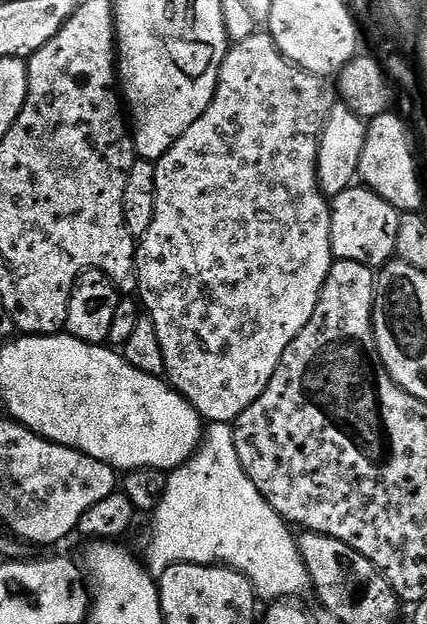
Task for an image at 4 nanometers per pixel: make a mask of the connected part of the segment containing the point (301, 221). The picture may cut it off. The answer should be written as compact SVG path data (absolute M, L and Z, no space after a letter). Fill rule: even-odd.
M259 33L248 37L248 41L233 44L226 52L226 60L220 69L216 93L204 109L204 113L164 153L164 157L154 163L156 169L156 217L148 233L141 236L136 247L136 266L138 269L137 298L145 314L154 323L156 337L160 337L160 349L164 353L165 378L171 387L183 395L198 410L203 420L210 423L233 424L268 389L284 349L296 341L296 337L312 321L324 281L328 281L330 266L335 258L332 253L331 200L318 183L318 145L323 138L326 123L331 119L336 106L336 95L325 78L313 75L289 63L280 53L269 33Z

